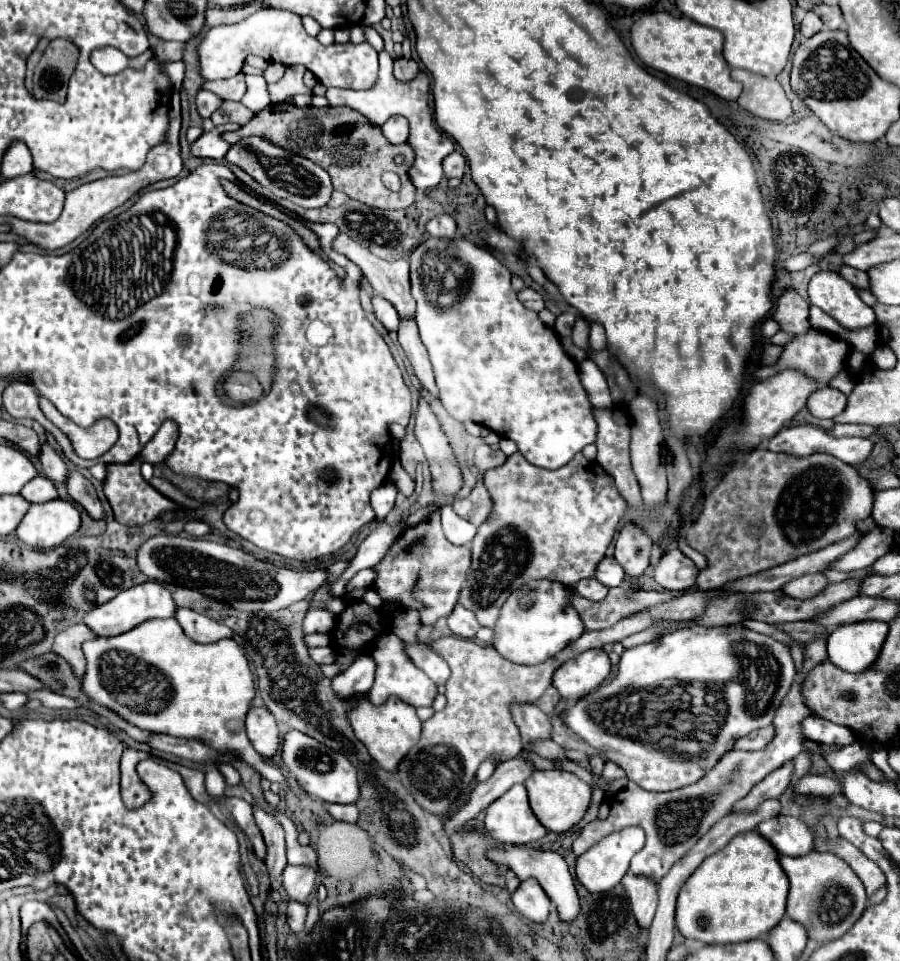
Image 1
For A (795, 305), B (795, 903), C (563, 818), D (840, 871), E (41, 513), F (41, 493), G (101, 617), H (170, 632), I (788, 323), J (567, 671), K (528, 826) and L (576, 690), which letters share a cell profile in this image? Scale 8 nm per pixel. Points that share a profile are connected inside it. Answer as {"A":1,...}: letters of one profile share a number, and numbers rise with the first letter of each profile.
{"A":1,"B":2,"C":3,"D":2,"E":4,"F":5,"G":6,"H":7,"I":1,"J":8,"K":9,"L":8}

